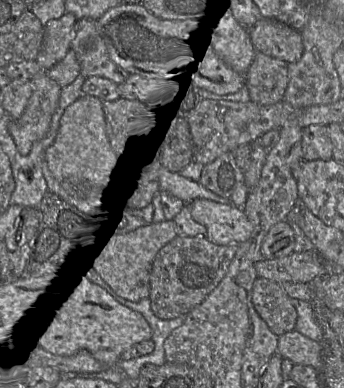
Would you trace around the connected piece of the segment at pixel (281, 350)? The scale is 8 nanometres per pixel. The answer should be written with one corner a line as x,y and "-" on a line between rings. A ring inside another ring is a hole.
294,329
279,336
276,353
280,354
283,359
290,359
294,364
312,366
320,370
323,344

